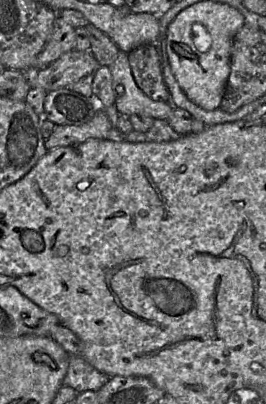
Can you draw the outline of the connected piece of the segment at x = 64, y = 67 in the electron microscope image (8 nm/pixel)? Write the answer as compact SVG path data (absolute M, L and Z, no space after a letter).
M90 47L90 49L86 51L78 51L73 49L67 53L64 53L44 69L28 69L23 72L27 73L27 79L29 80L30 87L42 88L46 92L50 92L60 88L65 88L72 83L77 82L79 79L93 74L99 67L100 65L94 57Z

